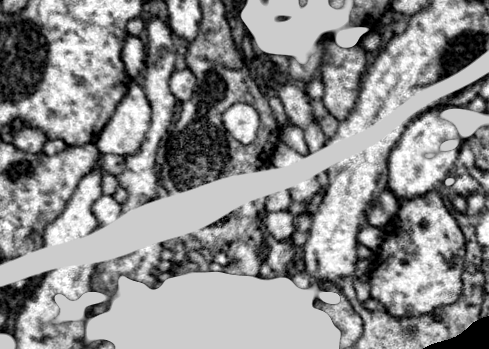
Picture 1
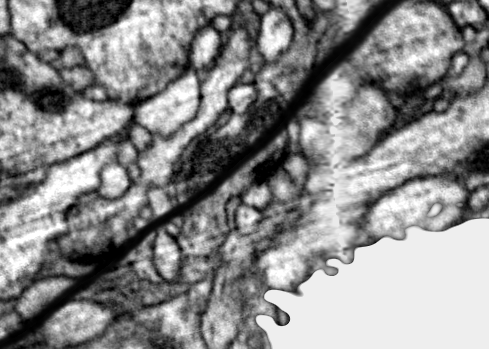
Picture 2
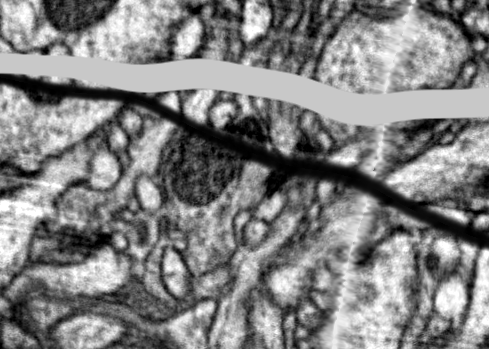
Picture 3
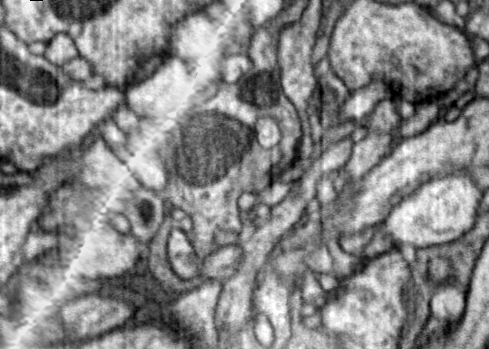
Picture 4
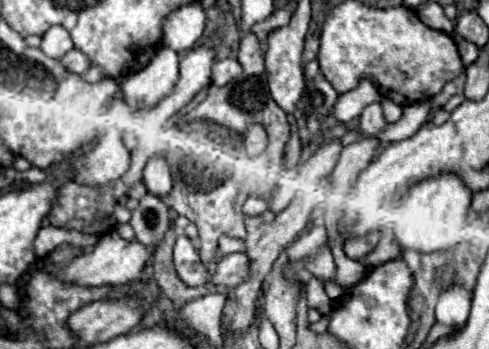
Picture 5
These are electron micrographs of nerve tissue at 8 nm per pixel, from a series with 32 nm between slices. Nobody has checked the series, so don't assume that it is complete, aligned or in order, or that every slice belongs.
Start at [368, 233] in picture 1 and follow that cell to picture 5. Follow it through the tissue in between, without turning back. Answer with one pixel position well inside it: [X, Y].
[312, 249]

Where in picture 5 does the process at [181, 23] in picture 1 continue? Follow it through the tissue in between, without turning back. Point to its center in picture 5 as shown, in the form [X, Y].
[257, 0]

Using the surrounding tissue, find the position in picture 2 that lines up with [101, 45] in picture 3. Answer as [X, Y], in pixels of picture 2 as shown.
[115, 48]

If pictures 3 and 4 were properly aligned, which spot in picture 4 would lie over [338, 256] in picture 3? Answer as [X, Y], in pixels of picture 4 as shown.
[337, 244]

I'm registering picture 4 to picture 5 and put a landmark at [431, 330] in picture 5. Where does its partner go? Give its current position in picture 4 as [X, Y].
[426, 322]

